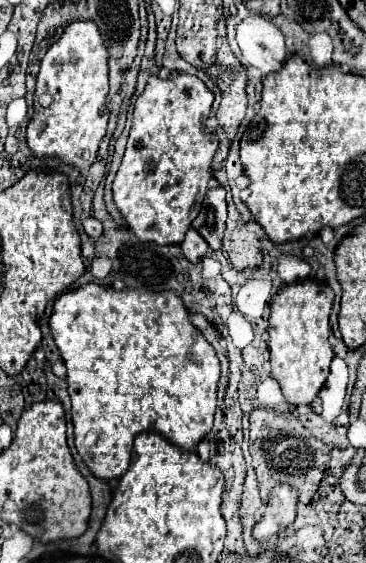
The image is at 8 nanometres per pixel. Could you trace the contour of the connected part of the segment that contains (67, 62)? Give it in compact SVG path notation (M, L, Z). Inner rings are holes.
M72 22L62 38L52 44L40 62L36 76L34 114L28 122L26 144L40 160L56 158L84 172L92 166L100 140L106 134L108 110L108 56L104 40L94 22ZM42 96L50 96L50 104L42 104Z

